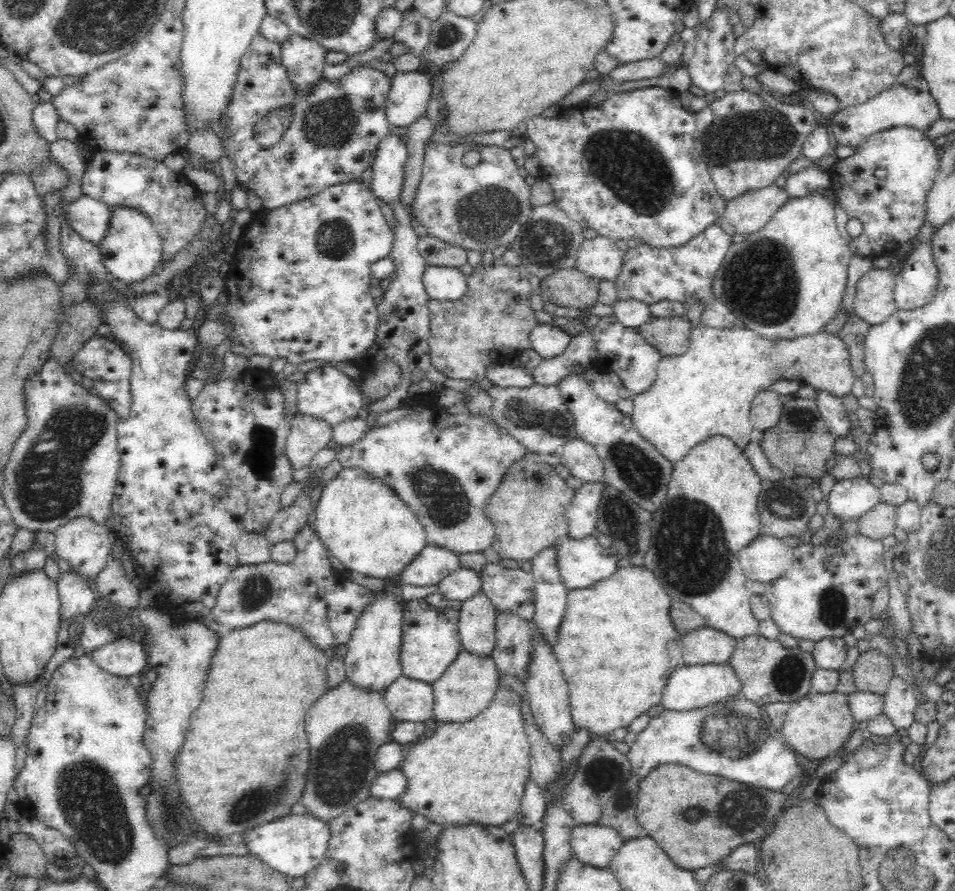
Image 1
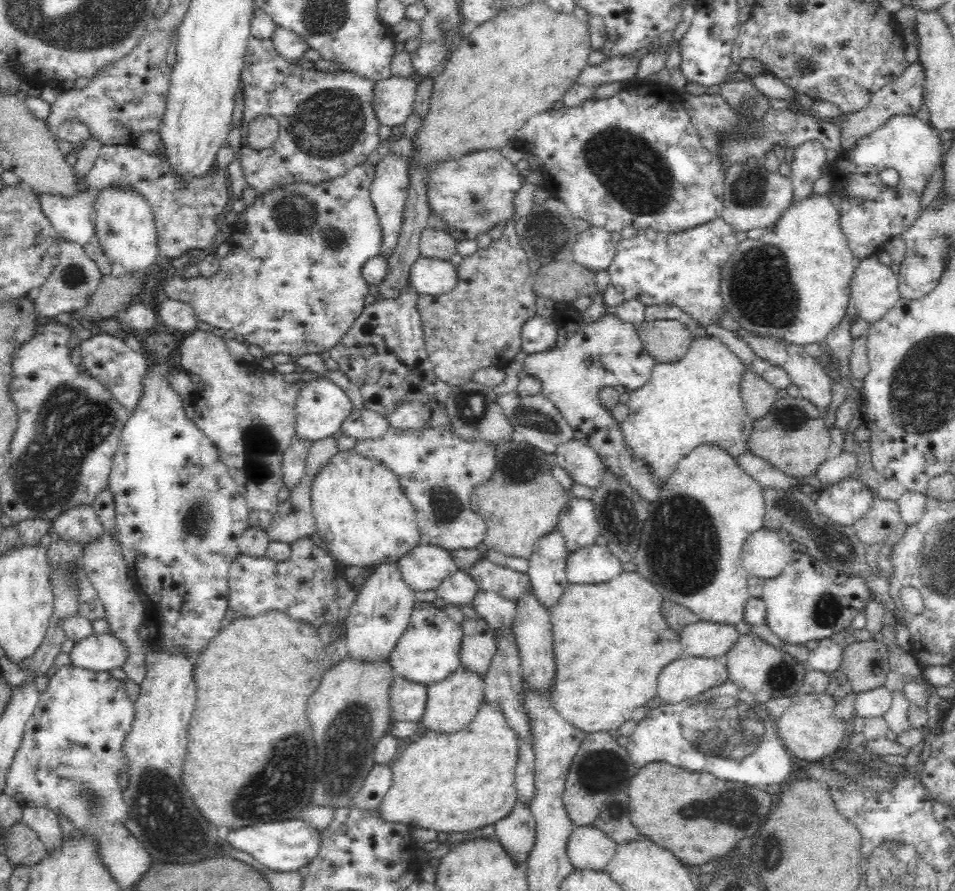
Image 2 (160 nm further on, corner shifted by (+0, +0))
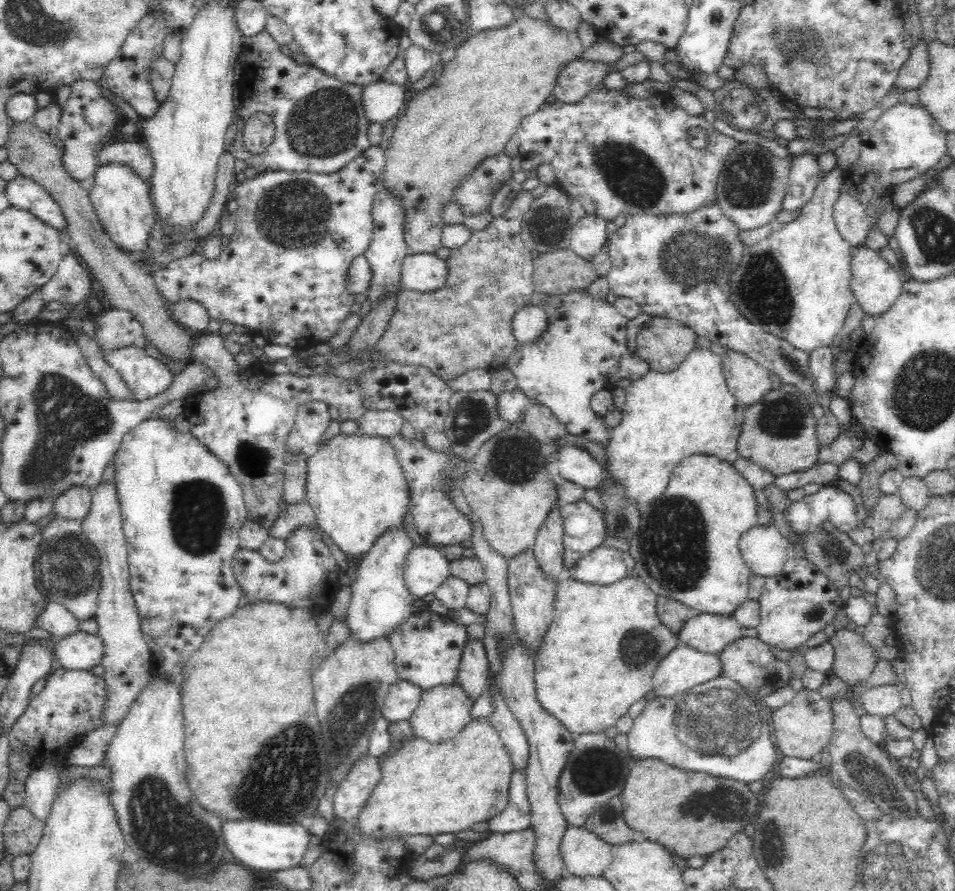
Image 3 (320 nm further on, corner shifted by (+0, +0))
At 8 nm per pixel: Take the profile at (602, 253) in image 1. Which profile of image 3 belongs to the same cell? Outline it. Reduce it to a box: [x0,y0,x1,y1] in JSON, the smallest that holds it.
[569,213,606,261]

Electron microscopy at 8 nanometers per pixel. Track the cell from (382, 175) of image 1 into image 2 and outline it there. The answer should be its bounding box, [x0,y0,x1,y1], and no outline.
[370,153,410,258]

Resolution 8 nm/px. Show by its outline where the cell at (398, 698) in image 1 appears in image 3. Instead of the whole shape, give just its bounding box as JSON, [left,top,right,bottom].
[381,679,423,722]

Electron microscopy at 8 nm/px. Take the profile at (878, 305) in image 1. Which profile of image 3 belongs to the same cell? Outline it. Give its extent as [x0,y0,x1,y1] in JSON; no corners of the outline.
[850,246,904,317]

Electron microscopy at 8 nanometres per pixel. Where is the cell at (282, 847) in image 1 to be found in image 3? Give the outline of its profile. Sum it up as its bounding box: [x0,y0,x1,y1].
[222,822,310,871]

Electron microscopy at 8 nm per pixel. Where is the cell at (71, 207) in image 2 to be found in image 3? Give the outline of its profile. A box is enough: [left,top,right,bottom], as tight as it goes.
[4,174,66,230]

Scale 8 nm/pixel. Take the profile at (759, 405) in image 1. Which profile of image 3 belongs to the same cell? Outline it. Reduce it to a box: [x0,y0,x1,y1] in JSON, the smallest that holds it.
[717,348,772,408]

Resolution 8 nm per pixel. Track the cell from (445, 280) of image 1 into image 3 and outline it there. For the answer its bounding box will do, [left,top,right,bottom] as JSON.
[401,253,448,292]

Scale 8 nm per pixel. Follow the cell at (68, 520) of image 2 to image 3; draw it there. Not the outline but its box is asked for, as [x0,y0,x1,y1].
[53,486,91,520]

